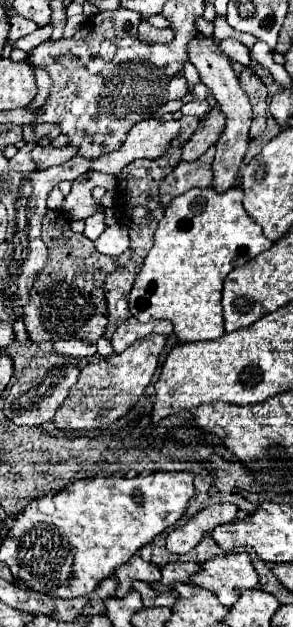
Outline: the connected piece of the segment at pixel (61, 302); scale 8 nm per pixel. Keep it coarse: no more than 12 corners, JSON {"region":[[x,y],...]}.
{"region":[[60,210],[44,216],[48,264],[24,308],[30,340],[96,344],[98,278],[130,260],[96,252]]}

